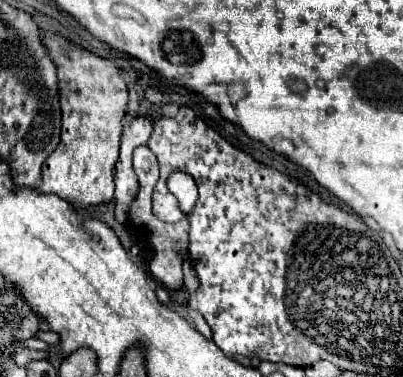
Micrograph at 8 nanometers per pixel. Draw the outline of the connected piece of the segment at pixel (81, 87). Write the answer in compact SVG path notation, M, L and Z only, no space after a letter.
M42 32L42 40L58 70L62 140L42 166L42 186L38 190L56 192L76 210L106 204L114 198L112 170L118 160L122 118L128 104L128 86L122 70L112 58L96 56L60 34Z

